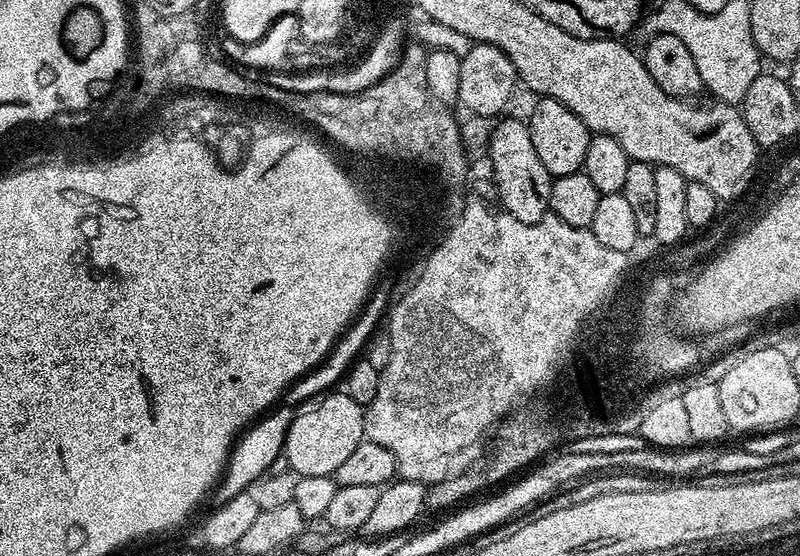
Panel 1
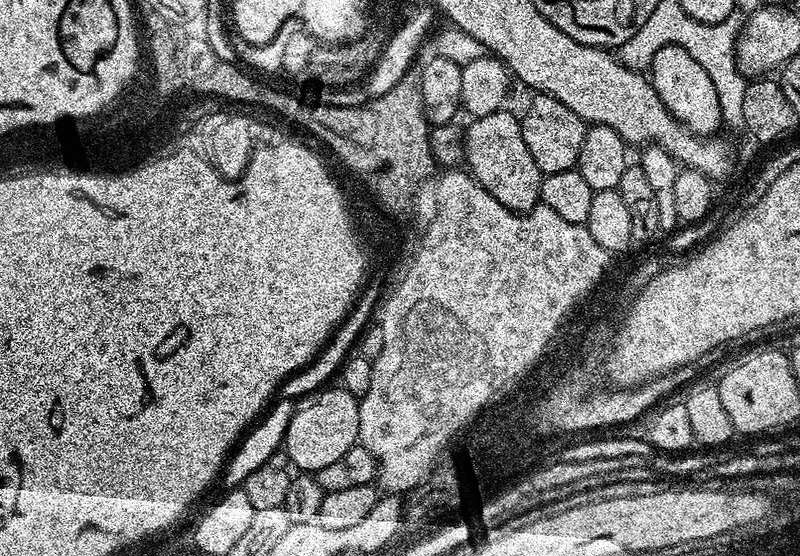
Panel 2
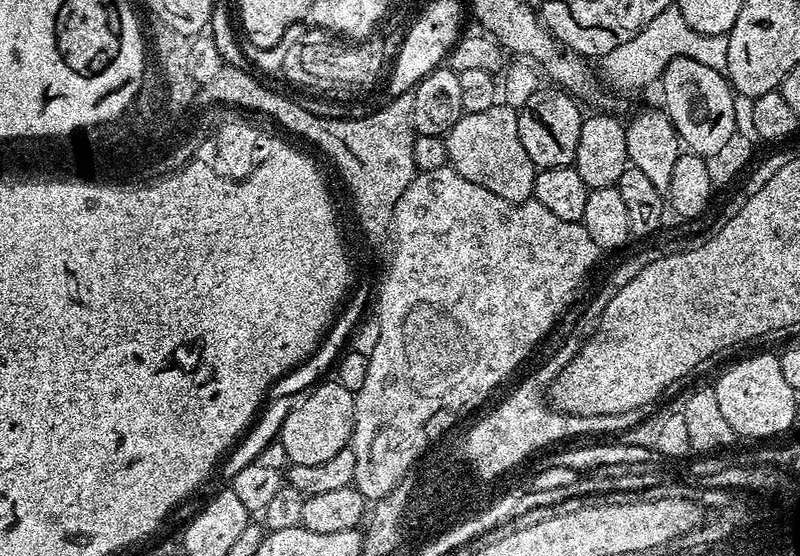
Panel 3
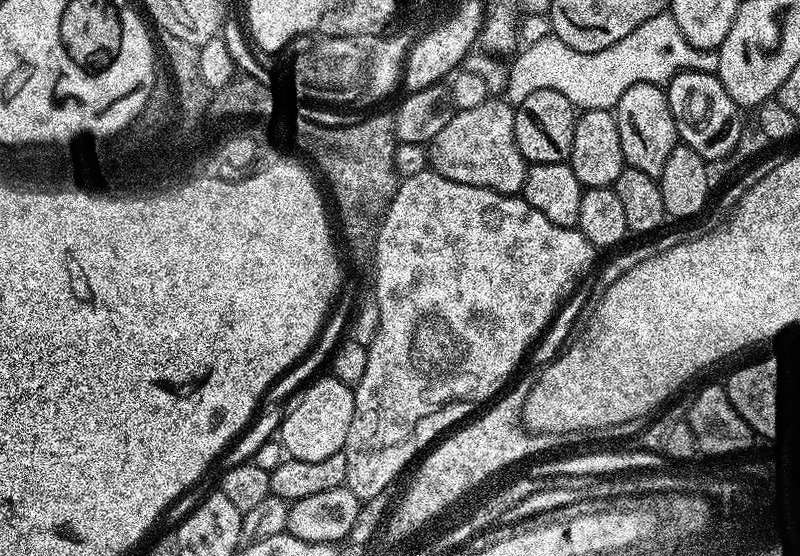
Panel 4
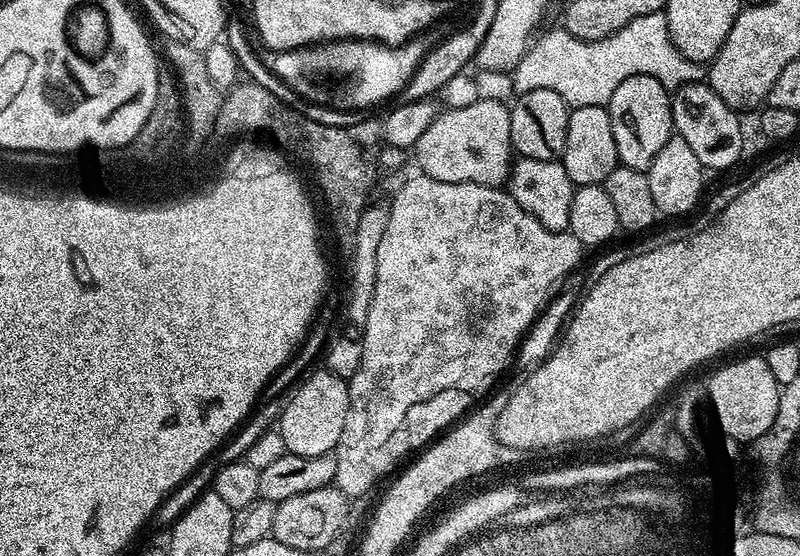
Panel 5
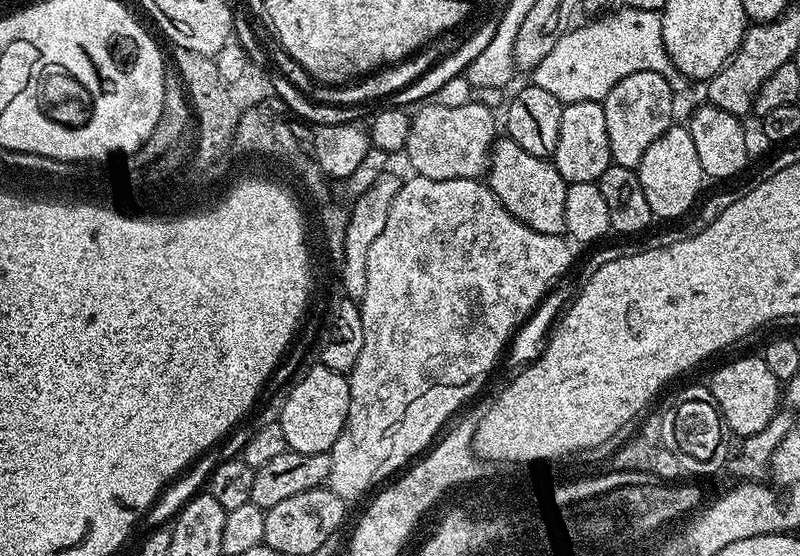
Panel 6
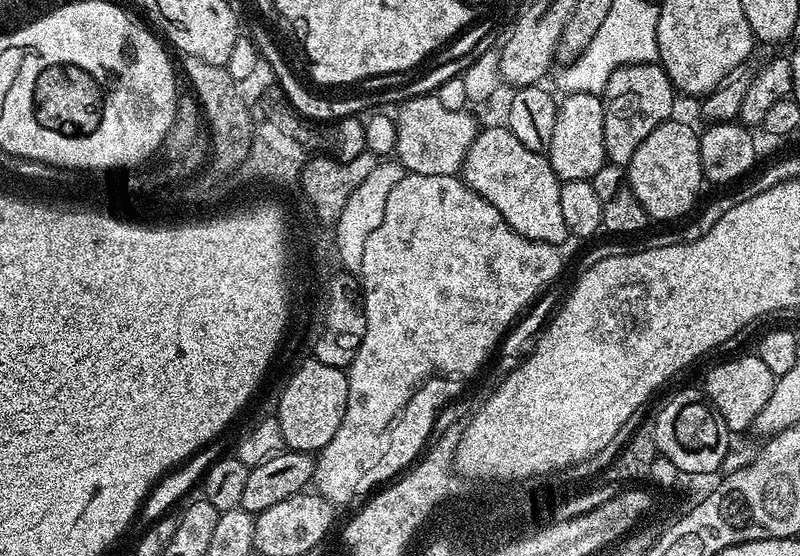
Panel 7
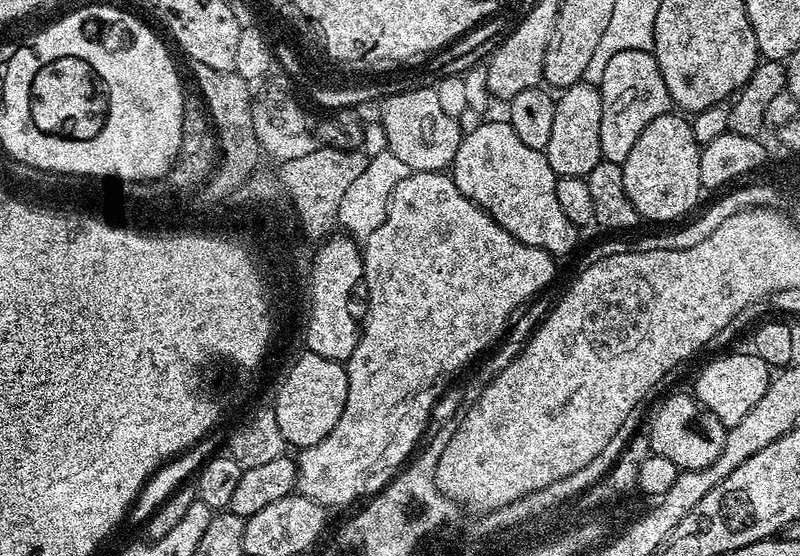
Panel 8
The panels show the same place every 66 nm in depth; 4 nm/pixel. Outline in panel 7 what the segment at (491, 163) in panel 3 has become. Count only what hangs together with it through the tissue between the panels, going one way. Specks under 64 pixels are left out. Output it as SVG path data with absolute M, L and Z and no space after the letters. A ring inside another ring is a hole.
M436 95L415 97L399 105L394 119L398 130L395 159L408 172L455 176L464 167L464 159L476 138L478 123L471 111L446 110Z

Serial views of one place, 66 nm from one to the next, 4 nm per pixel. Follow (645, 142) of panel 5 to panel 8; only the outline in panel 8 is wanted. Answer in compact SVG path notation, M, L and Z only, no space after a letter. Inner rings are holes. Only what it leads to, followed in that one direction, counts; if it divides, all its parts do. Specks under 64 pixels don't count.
M622 50L622 54L614 54L614 58L606 62L598 87L602 98L602 130L598 130L600 154L603 159L622 165L642 130L646 130L654 118L669 115L672 99L655 55L646 50Z

